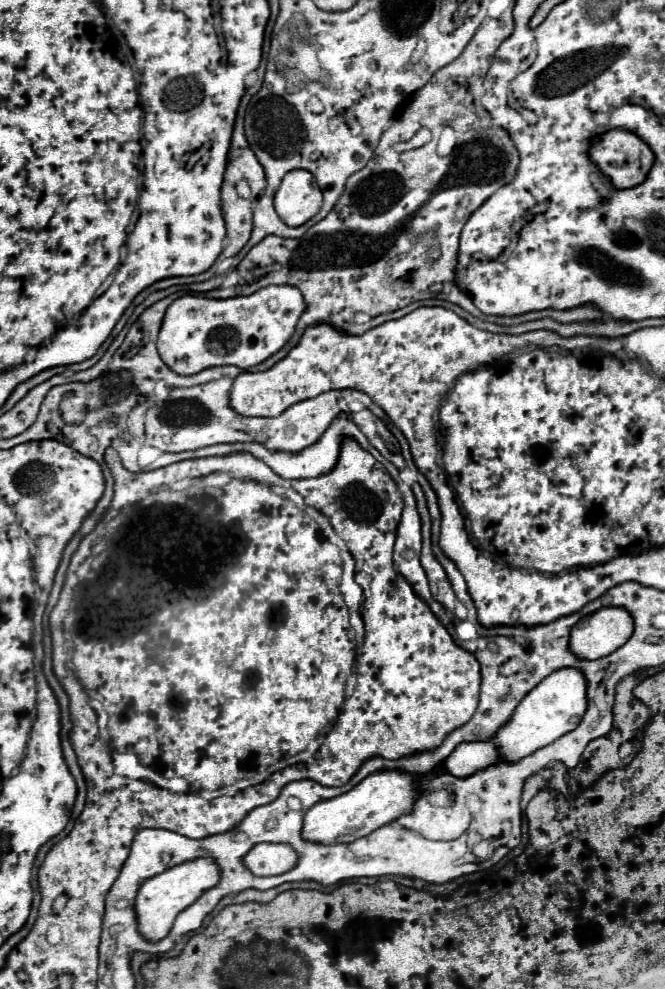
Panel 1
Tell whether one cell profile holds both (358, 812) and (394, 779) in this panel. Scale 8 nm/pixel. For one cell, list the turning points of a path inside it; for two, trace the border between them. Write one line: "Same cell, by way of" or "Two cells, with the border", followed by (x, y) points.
Same cell, by way of (361, 812)

